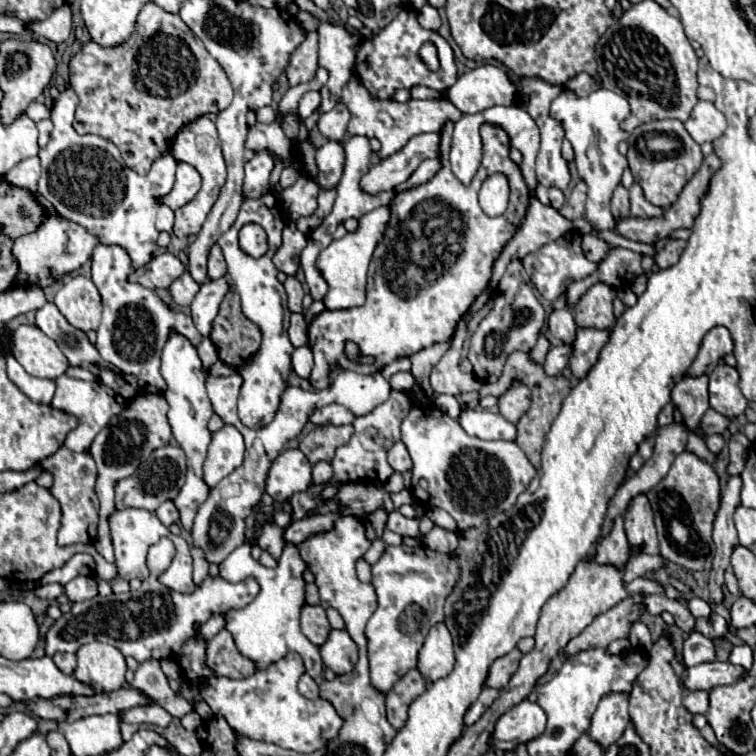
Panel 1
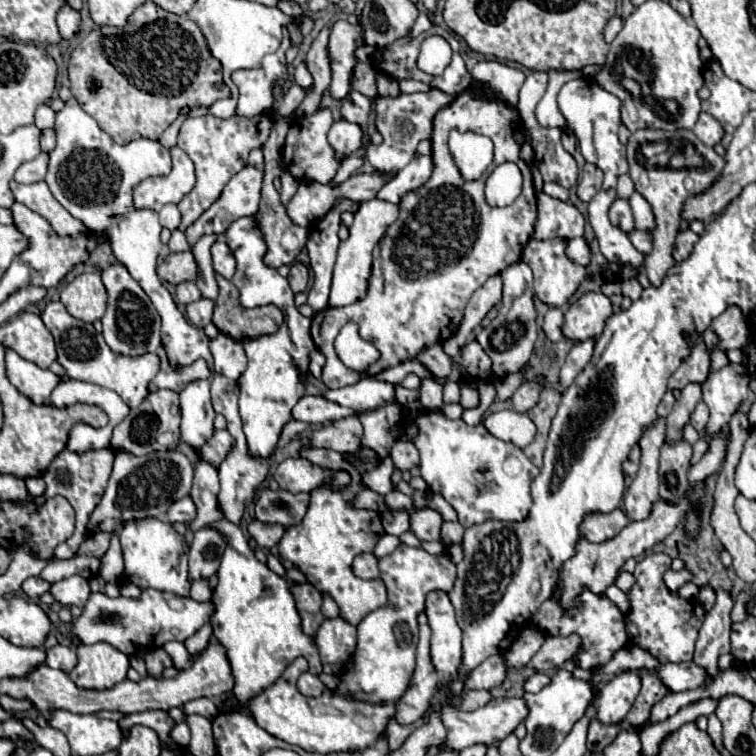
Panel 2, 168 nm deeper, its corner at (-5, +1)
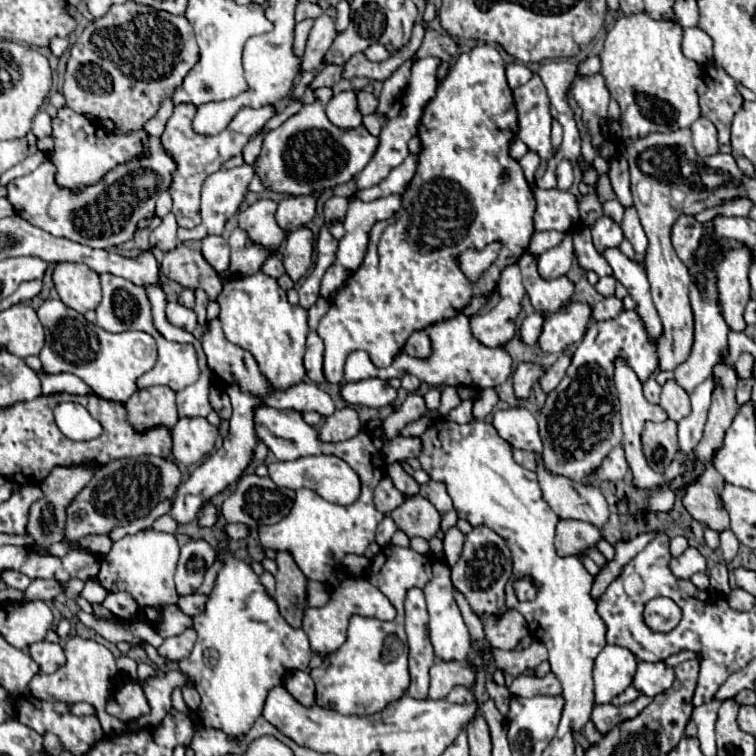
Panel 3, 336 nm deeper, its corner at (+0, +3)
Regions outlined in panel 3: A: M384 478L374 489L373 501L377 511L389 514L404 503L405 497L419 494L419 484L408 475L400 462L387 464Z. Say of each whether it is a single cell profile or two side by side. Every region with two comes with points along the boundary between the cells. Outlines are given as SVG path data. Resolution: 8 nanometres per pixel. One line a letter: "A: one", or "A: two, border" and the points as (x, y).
A: two, border (385, 476), (394, 485), (405, 496)

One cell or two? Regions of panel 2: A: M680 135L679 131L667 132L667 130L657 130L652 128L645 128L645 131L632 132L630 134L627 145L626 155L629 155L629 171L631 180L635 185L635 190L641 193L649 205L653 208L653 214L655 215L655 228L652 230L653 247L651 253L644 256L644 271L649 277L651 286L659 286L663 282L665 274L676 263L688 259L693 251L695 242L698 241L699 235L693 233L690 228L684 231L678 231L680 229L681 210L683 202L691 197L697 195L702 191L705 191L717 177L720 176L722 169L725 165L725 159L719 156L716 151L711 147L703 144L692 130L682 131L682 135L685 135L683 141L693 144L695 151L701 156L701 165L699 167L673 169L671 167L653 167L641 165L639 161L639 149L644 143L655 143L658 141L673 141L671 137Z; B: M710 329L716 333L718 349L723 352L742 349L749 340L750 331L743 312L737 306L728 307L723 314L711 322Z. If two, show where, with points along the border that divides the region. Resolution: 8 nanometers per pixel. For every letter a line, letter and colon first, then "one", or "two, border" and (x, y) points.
A: two, border (678, 231), (671, 252), (671, 256), (676, 262)
B: one

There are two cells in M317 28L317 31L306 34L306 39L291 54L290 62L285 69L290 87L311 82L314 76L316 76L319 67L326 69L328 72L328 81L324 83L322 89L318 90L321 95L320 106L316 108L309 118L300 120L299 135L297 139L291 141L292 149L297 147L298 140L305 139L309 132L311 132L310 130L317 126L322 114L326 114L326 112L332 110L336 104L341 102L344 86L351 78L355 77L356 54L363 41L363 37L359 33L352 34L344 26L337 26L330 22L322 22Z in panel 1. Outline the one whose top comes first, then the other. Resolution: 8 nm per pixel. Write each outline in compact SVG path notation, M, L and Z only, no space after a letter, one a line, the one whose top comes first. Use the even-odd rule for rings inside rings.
M322 22L317 27L317 33L319 36L319 67L326 69L328 72L328 81L324 83L322 89L319 89L321 95L320 106L316 108L315 112L309 118L300 120L299 135L297 139L291 141L292 149L297 147L298 140L305 139L305 137L311 132L310 130L317 126L318 120L322 114L332 110L336 104L341 102L341 94L344 86L355 77L355 61L358 49L361 46L363 37L358 34L352 34L344 26L337 26L330 22Z
M317 31L306 34L306 39L291 54L285 69L289 86L311 82L319 70L319 36Z

